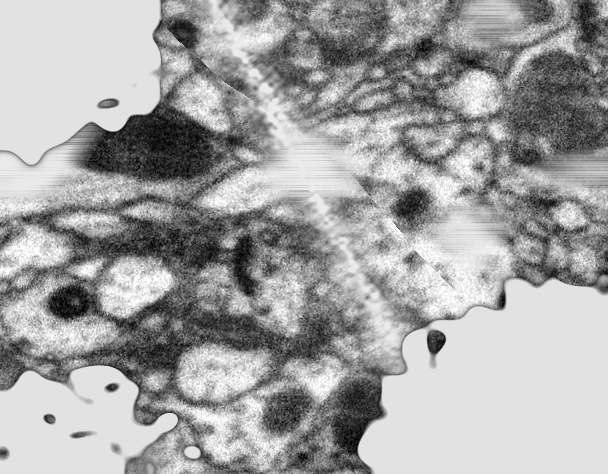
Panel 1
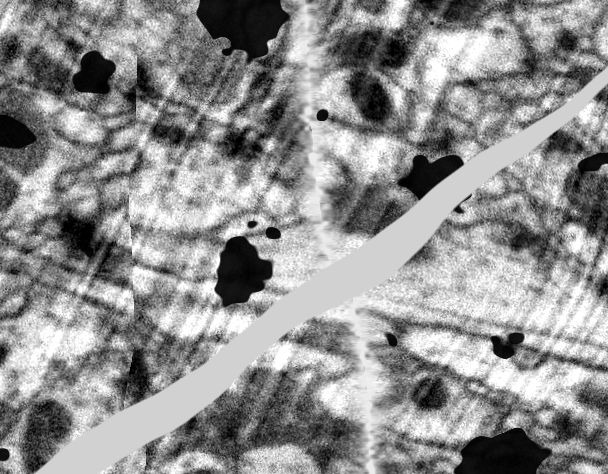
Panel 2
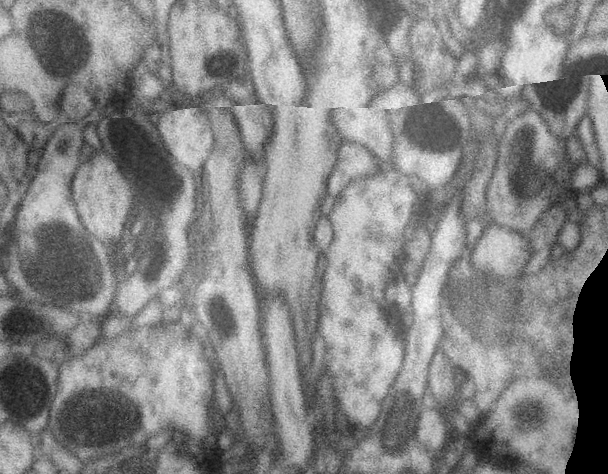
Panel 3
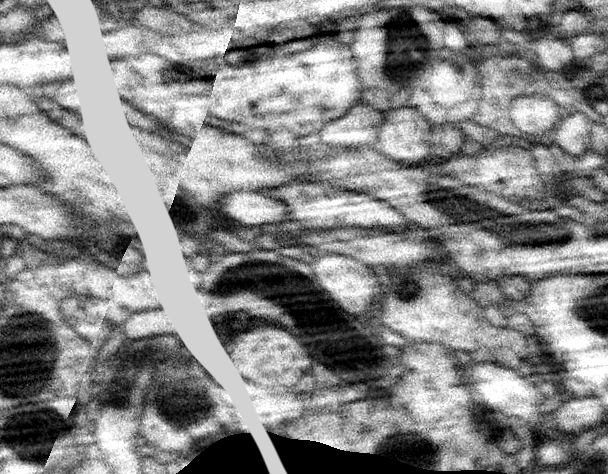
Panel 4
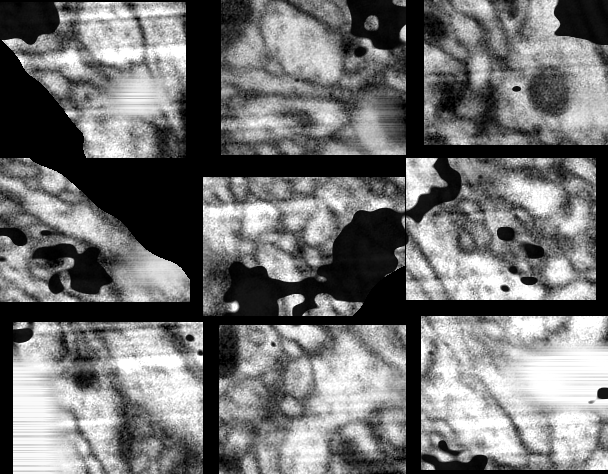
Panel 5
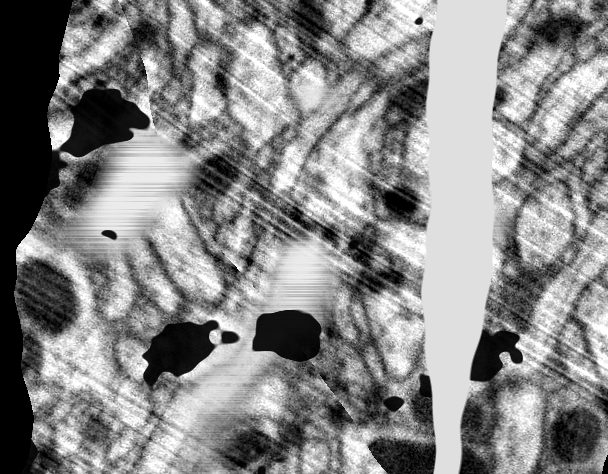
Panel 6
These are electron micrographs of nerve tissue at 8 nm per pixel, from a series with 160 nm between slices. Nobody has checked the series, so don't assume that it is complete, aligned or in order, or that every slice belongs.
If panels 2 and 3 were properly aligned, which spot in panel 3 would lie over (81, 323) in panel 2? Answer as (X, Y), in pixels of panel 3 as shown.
(227, 399)

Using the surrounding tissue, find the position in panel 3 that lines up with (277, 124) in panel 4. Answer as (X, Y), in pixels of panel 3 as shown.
(332, 230)

